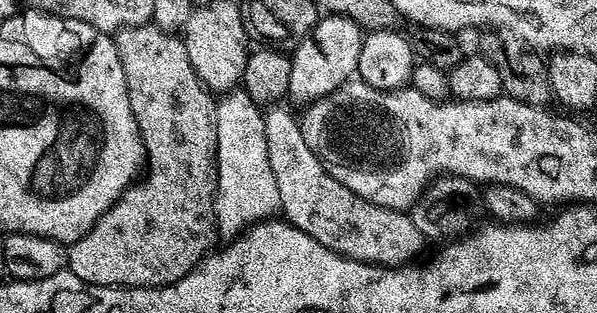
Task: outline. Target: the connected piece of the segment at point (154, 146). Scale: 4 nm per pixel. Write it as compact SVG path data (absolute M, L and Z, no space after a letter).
M148 22L136 28L121 28L114 33L113 39L117 46L117 54L121 58L121 66L125 70L127 79L127 93L129 106L133 110L133 118L139 127L143 139L145 153L145 175L141 182L136 182L123 191L122 196L111 209L109 209L95 225L91 227L81 239L75 241L67 250L67 268L81 282L96 284L102 288L164 288L167 284L176 284L185 274L189 274L198 266L200 260L212 251L214 240L217 240L215 227L215 143L217 142L217 126L215 125L216 97L205 87L202 80L197 78L193 70L193 62L189 62L189 54L185 50L182 39L176 33L166 32L155 23Z

